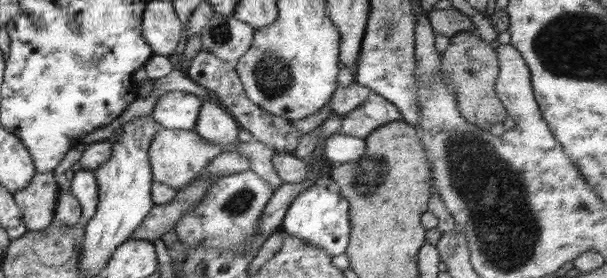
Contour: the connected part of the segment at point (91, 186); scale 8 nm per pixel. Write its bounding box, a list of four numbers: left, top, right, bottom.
[69,169,99,225]

